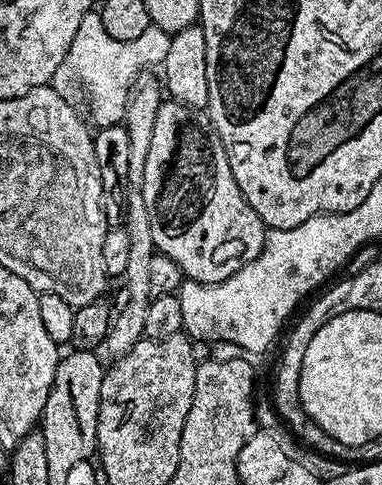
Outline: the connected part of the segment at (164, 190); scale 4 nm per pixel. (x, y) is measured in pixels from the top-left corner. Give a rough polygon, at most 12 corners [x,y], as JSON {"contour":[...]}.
{"contour":[[159,105],[143,199],[184,279],[257,260],[268,227],[210,117]]}

